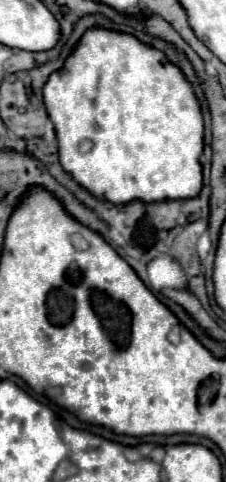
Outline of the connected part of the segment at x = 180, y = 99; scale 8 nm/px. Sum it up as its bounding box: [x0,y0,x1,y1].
[44,28,204,206]

